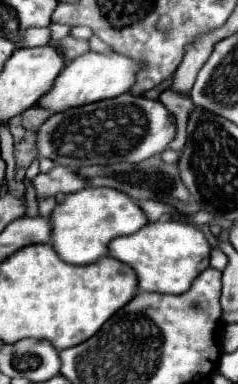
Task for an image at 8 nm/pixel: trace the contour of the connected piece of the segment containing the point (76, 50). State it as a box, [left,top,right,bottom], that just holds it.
[49,36,89,60]

